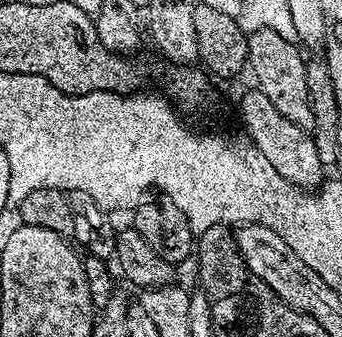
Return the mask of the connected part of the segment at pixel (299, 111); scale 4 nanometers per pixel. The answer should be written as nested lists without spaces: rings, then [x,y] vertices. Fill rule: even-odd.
[[[272,28],[255,30],[248,37],[248,70],[254,73],[257,89],[268,96],[273,107],[286,116],[293,124],[305,128],[313,127],[314,113],[310,107],[310,93],[306,82],[307,59],[302,59],[303,51],[294,42],[284,40]]]

